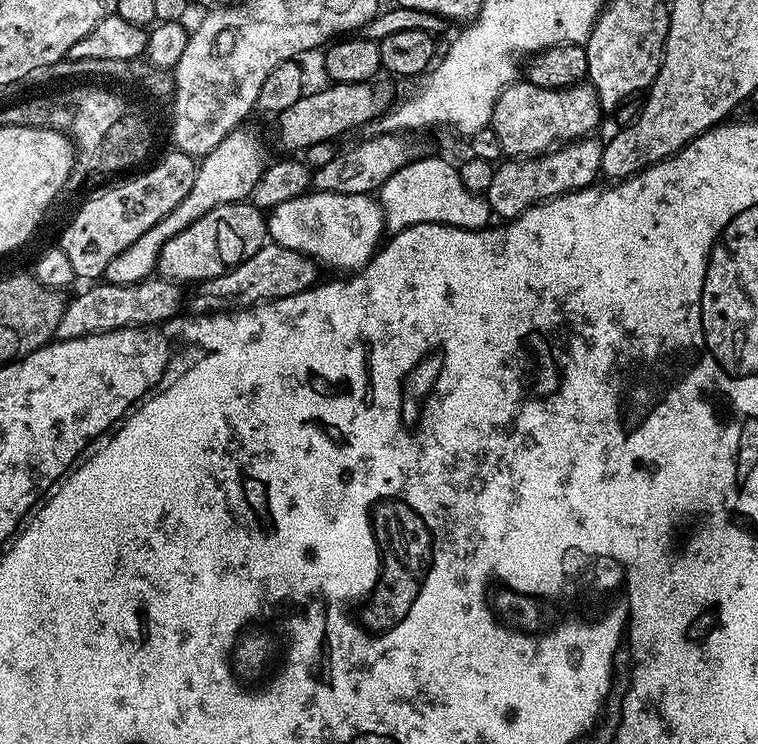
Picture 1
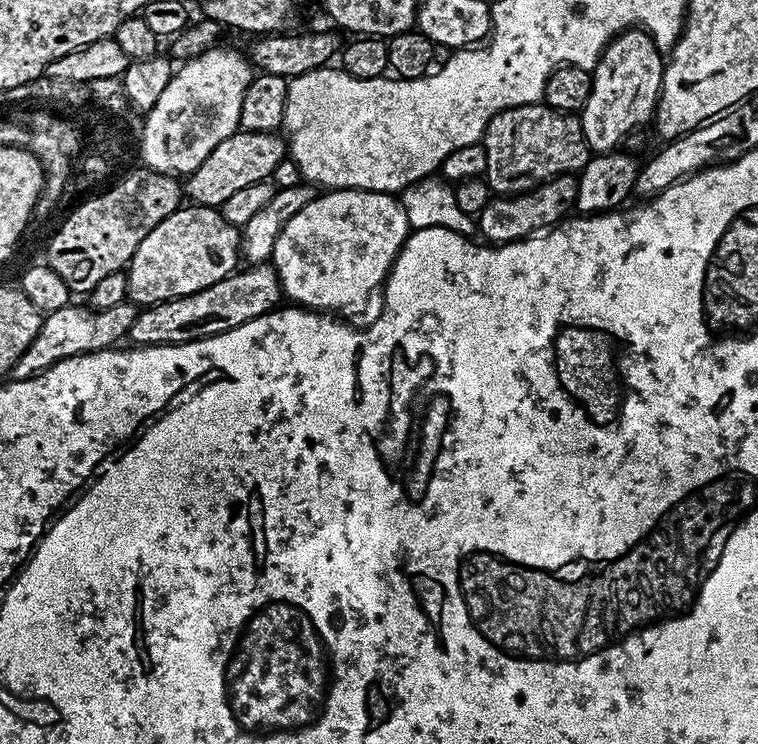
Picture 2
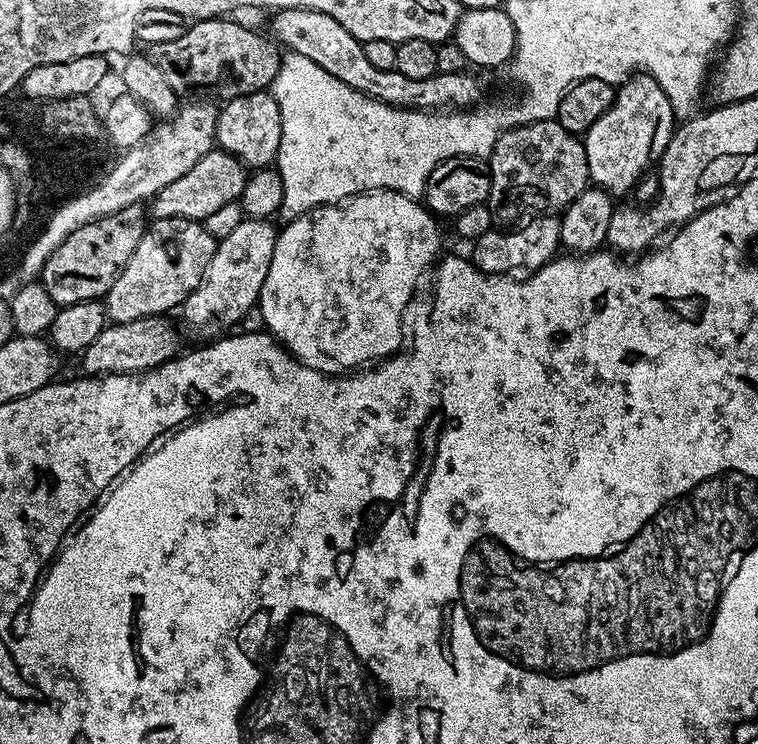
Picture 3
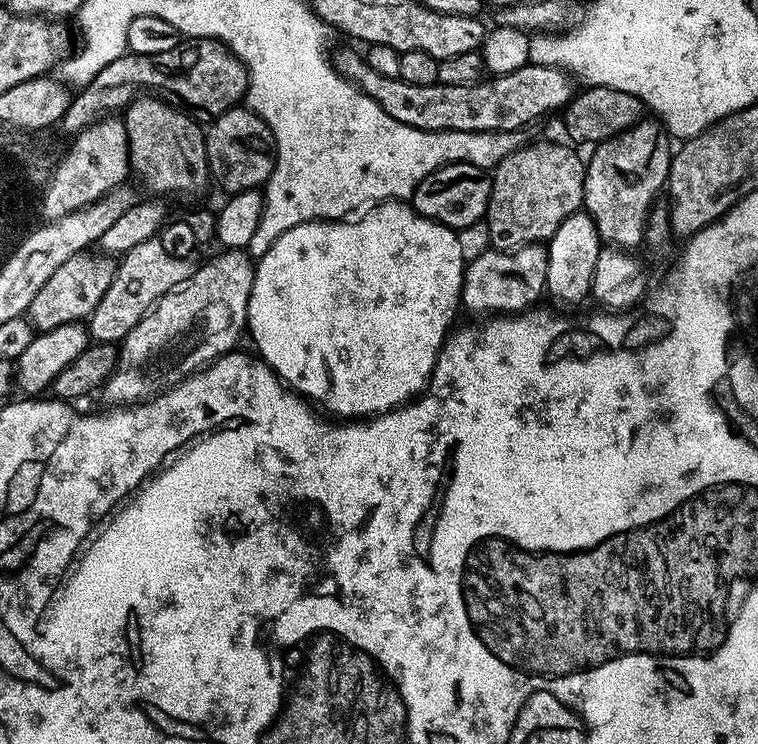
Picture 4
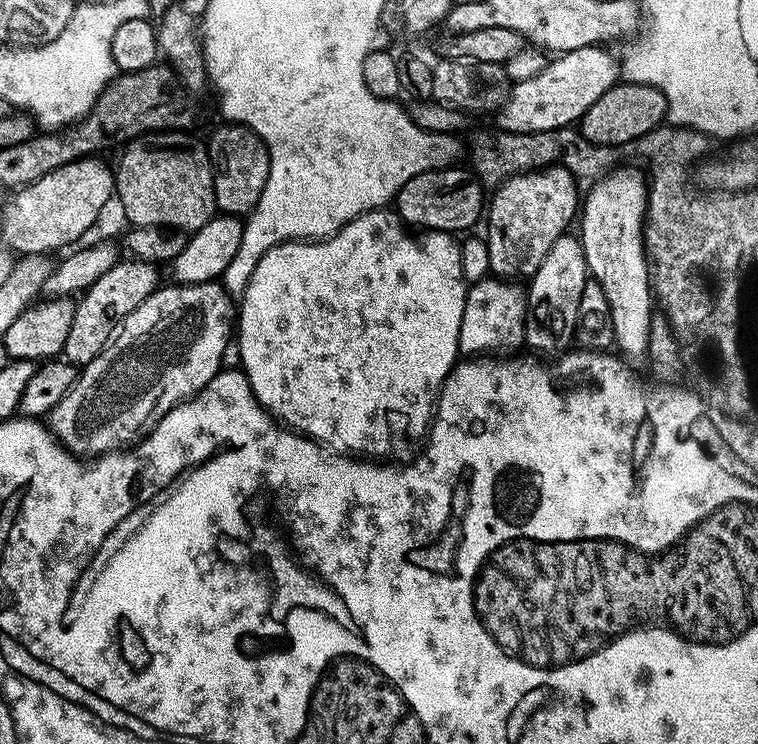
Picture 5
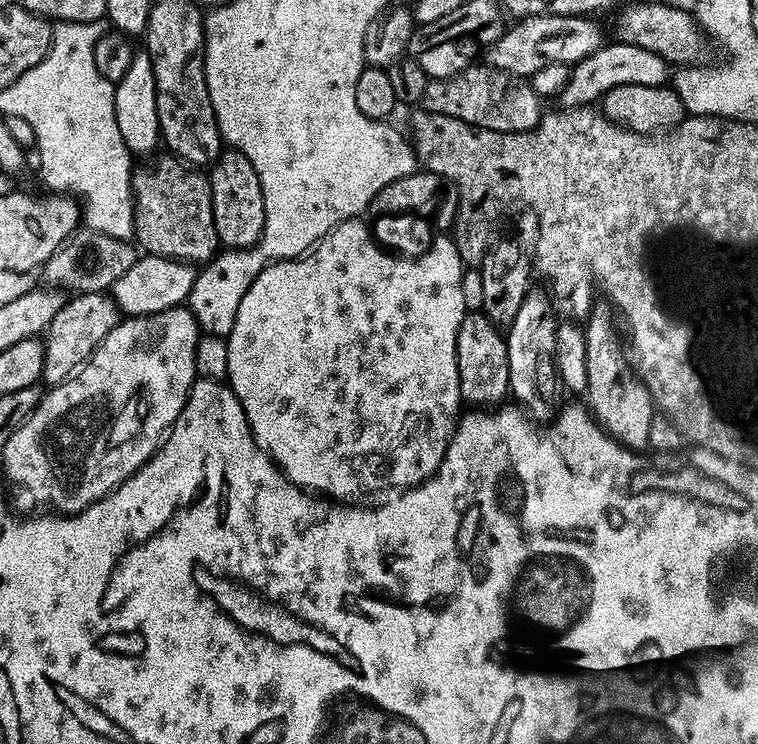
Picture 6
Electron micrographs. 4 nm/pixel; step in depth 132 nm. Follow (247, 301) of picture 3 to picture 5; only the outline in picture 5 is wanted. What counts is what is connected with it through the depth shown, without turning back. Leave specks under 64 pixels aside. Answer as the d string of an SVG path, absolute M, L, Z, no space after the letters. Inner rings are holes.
M172 282L169 283L169 285L169 288L164 288L165 286L157 287L156 291L149 294L146 298L146 302L142 302L142 306L138 306L124 319L116 335L109 340L108 345L104 347L104 351L98 354L98 358L94 358L90 363L83 365L82 371L77 375L74 386L68 391L66 398L62 398L62 402L58 402L58 406L52 408L50 413L52 435L55 436L73 456L95 458L135 445L144 439L146 435L145 430L151 429L164 413L169 412L171 408L175 406L175 404L179 404L181 400L189 400L191 396L196 395L197 392L201 392L201 390L221 372L222 352L234 336L233 297L228 295L223 283L220 282L206 284L180 284Z

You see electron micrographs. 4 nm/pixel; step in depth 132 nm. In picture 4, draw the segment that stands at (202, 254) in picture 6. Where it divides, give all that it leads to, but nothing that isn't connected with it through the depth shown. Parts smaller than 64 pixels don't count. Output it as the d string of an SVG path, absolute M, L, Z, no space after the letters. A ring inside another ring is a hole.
M144 94L123 109L122 119L128 134L128 162L131 171L152 191L149 193L160 198L196 196L207 186L208 180L210 184L206 132L187 112L181 112L179 108L155 95Z

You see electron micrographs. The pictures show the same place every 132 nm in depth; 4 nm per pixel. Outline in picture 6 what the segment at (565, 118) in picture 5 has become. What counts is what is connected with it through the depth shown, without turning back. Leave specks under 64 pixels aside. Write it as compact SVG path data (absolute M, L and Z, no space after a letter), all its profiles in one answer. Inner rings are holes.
M608 42L594 54L571 65L568 81L560 91L558 100L564 108L583 108L595 105L614 86L664 86L669 80L670 65L658 54L642 50L642 46Z

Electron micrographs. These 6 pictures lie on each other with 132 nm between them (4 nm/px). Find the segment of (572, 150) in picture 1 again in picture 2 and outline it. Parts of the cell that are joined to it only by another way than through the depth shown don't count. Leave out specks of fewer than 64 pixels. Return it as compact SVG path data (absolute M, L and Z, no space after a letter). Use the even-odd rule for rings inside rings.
M556 176L552 180L537 183L519 194L500 194L492 198L478 215L478 232L493 245L509 244L515 240L527 240L533 234L543 233L560 223L575 209L578 198L577 177Z

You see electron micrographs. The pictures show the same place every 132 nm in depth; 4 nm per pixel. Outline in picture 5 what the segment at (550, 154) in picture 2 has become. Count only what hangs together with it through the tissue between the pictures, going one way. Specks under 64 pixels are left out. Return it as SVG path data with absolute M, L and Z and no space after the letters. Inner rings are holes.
M548 166L543 170L517 172L509 176L491 193L486 204L486 220L488 216L488 234L486 241L489 248L489 273L501 280L513 282L523 281L532 277L538 270L542 258L546 258L546 250L558 242L558 238L569 231L568 223L575 221L578 216L578 196L576 200L577 181L563 167Z

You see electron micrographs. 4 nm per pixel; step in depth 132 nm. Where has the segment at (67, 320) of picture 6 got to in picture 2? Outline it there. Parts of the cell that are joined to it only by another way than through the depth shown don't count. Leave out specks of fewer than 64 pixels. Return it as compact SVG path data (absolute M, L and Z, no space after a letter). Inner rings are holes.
M181 206L174 210L134 250L132 260L128 263L128 300L137 306L161 304L174 298L198 294L214 282L232 275L241 263L240 251L241 229L226 222L220 208L203 206Z

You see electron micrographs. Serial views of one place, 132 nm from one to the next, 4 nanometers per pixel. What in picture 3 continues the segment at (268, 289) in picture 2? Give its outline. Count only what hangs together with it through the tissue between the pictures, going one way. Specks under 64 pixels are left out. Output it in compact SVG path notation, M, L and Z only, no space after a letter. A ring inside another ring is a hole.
M167 315L138 318L138 322L107 323L102 334L90 342L90 346L79 357L81 373L84 376L110 376L112 374L141 374L176 359L181 351L176 337L177 325L168 321ZM176 327L176 328L175 328ZM180 348L180 349L179 349Z

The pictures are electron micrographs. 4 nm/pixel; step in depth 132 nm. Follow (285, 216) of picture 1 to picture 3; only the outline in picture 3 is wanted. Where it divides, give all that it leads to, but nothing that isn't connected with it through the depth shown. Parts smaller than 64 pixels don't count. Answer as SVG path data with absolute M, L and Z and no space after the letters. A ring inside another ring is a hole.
M366 192L351 197L343 206L326 204L322 208L313 208L294 220L287 221L276 233L274 242L274 258L270 258L270 270L266 273L266 282L262 282L258 313L264 319L263 327L278 343L283 344L296 359L306 366L325 374L348 374L353 370L363 369L373 362L379 362L389 356L395 356L401 351L400 327L404 324L404 311L420 284L424 275L433 271L440 252L440 228L437 217L428 211L419 199L407 196L401 192Z

